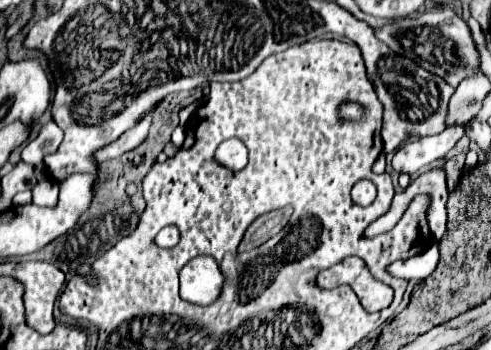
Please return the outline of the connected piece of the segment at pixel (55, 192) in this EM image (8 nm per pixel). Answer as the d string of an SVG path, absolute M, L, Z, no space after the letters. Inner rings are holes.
M37 183L33 189L33 203L39 207L55 207L59 197L59 185L57 183Z

